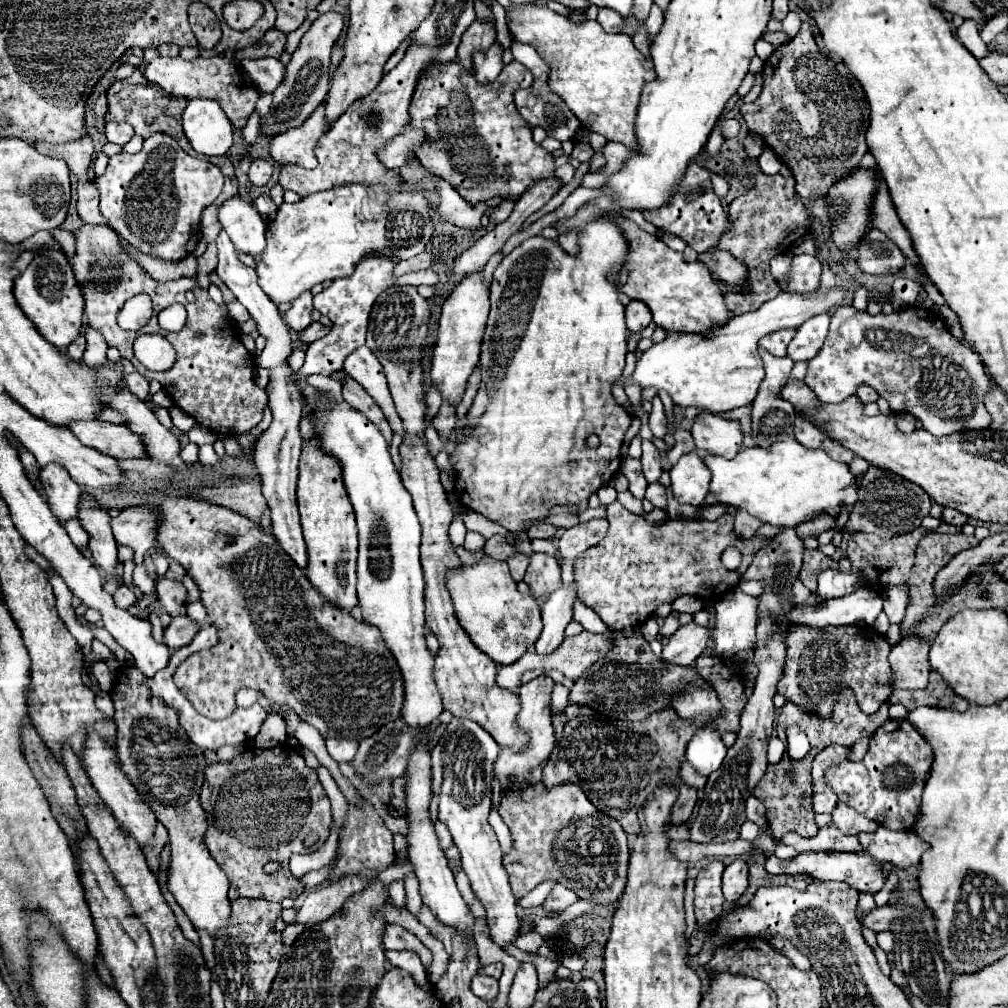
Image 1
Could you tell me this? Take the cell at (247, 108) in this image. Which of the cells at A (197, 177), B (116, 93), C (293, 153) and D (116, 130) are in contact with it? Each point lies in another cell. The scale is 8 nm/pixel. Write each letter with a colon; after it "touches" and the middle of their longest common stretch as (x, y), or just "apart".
A: apart
B: touches (162, 89)
C: apart
D: apart

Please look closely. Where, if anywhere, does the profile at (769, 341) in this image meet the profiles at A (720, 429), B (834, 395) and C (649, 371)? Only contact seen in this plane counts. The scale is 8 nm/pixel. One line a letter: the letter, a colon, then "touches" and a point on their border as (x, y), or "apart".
A: apart
B: apart
C: touches (771, 332)

